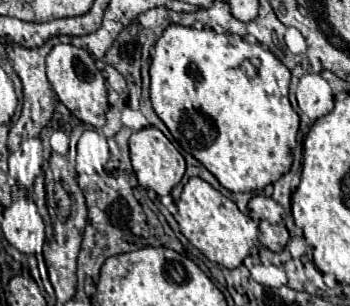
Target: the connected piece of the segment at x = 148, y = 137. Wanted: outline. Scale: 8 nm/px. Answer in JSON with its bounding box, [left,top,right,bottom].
[130,126,186,196]

